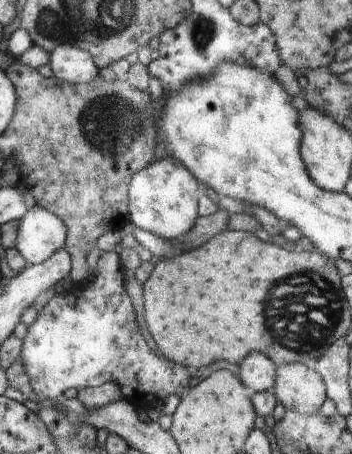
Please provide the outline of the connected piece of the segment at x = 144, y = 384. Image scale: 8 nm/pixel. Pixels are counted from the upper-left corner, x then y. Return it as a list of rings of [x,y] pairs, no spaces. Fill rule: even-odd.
[[[103,252],[97,262],[98,274],[92,277],[87,282],[80,284],[79,287],[74,287],[74,289],[69,293],[56,294],[40,311],[36,317],[36,321],[27,327],[27,335],[22,339],[21,347],[21,358],[24,364],[24,371],[28,375],[32,389],[34,390],[35,395],[38,399],[51,399],[56,400],[59,396],[62,396],[66,389],[84,389],[90,387],[98,387],[103,383],[114,382],[117,383],[122,391],[123,398],[128,400],[130,403],[133,403],[136,407],[141,406],[150,406],[150,405],[160,405],[164,402],[164,399],[168,399],[170,395],[179,395],[188,387],[188,381],[190,381],[190,375],[188,371],[184,369],[184,366],[181,365],[168,365],[166,361],[154,357],[146,345],[146,341],[142,339],[140,331],[138,331],[138,321],[136,321],[136,314],[134,313],[134,308],[132,303],[130,303],[130,297],[124,289],[124,277],[122,277],[122,271],[120,271],[120,258],[116,252]]]

